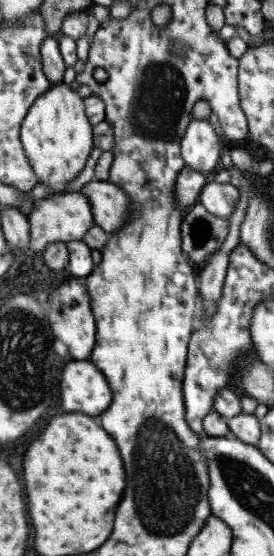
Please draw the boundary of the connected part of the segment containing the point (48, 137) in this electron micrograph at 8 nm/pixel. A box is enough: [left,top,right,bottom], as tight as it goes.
[19,82,92,194]

